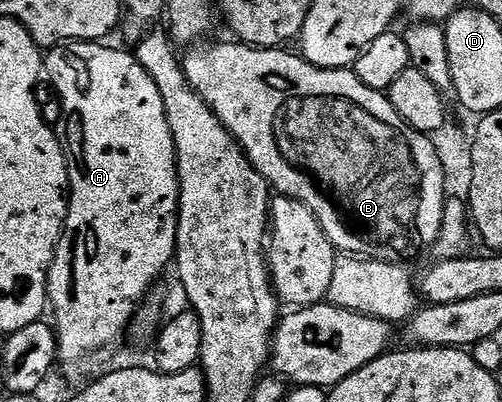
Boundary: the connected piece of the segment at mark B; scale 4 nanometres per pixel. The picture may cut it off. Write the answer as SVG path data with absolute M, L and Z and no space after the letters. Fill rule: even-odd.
M200 42L187 49L183 53L182 63L188 84L214 110L214 114L226 126L226 130L240 144L240 149L248 156L249 162L256 167L258 174L268 181L269 185L279 195L289 196L292 200L302 202L318 218L318 226L330 238L332 245L341 253L359 256L370 260L383 260L397 266L403 265L403 260L412 260L420 256L424 251L435 245L438 234L442 230L442 218L444 217L444 201L446 199L443 190L443 166L439 161L433 144L433 137L423 132L415 132L404 119L394 110L385 93L366 86L356 76L355 71L347 68L319 68L305 60L303 56L295 51L284 52L283 47L279 48L254 48L251 44L208 44Z

